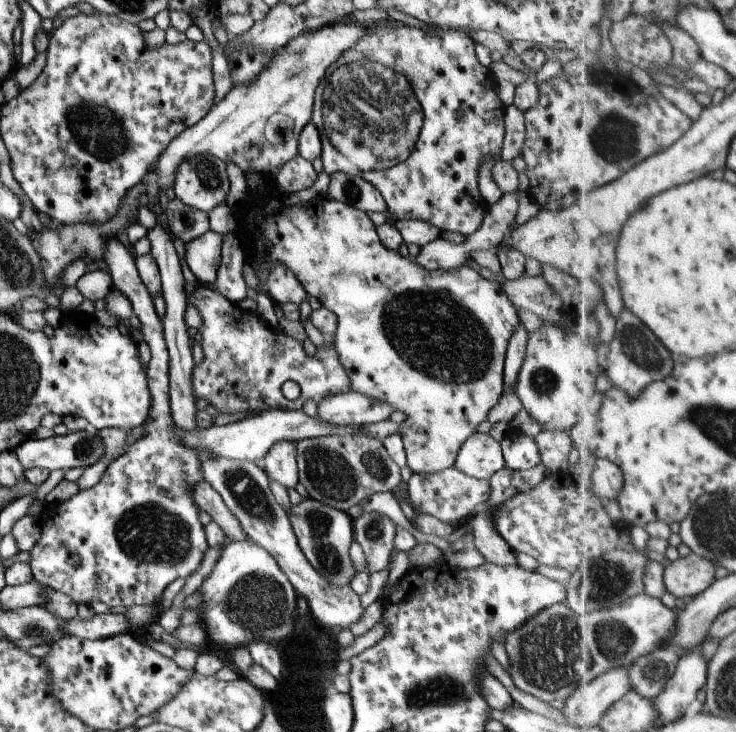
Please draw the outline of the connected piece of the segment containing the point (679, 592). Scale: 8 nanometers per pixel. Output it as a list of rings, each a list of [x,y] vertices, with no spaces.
[[[694,552],[687,557],[671,561],[665,570],[666,586],[679,601],[682,598],[690,596],[696,598],[704,594],[708,588],[712,588],[716,580],[718,580],[716,562]]]

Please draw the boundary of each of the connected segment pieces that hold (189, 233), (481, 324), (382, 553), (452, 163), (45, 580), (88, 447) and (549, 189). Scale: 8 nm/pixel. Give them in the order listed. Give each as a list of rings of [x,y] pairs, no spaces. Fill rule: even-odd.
[[[176,197],[169,200],[164,213],[167,217],[168,229],[174,237],[184,243],[198,238],[210,229],[208,213],[192,208]]]
[[[328,195],[316,196],[308,202],[304,202],[304,204],[278,208],[276,214],[267,214],[264,218],[254,220],[253,224],[252,227],[248,221],[238,221],[237,226],[239,228],[236,231],[237,236],[247,244],[247,251],[250,250],[247,261],[249,261],[252,270],[254,272],[258,270],[256,262],[262,268],[262,272],[266,274],[276,264],[284,264],[294,276],[297,276],[307,294],[317,298],[322,306],[328,308],[338,318],[337,330],[332,335],[334,337],[334,348],[338,352],[340,364],[350,378],[351,390],[358,392],[358,394],[364,394],[364,396],[370,396],[374,400],[386,402],[386,404],[392,406],[393,411],[400,410],[405,414],[405,419],[398,426],[398,433],[403,438],[408,468],[416,474],[434,474],[434,472],[452,467],[464,441],[469,436],[479,432],[478,427],[486,421],[488,412],[498,404],[498,400],[500,400],[504,391],[506,349],[508,341],[520,326],[520,319],[514,304],[508,300],[508,295],[504,292],[500,281],[486,279],[474,268],[466,266],[460,266],[460,268],[448,270],[448,272],[446,270],[430,272],[424,267],[418,266],[412,257],[404,257],[398,252],[388,250],[379,240],[377,226],[370,220],[366,212],[358,210],[358,208],[346,204],[346,202],[331,199]],[[258,244],[266,246],[268,254],[260,254],[260,250],[257,250]]]
[[[355,511],[353,513],[354,540],[366,556],[366,571],[386,570],[394,555],[394,538],[397,526],[385,514]]]
[[[404,24],[396,26],[396,28],[382,27],[376,28],[376,30],[372,28],[364,38],[360,38],[348,52],[338,56],[338,60],[330,68],[327,68],[324,81],[325,84],[316,89],[311,118],[319,130],[323,144],[320,155],[323,170],[330,175],[340,171],[352,176],[361,176],[373,184],[382,194],[387,206],[386,212],[390,212],[394,221],[426,221],[439,228],[441,232],[448,230],[460,232],[466,236],[480,228],[489,207],[479,191],[480,162],[484,162],[484,158],[501,158],[501,148],[505,138],[506,106],[495,91],[496,79],[492,76],[491,69],[480,64],[475,54],[475,42],[466,31],[431,27],[425,32],[422,28],[408,27]]]
[[[117,236],[104,242],[102,262],[106,264],[106,270],[111,274],[114,287],[121,290],[124,293],[124,296],[126,296],[126,298],[132,303],[134,322],[140,328],[142,336],[144,336],[144,342],[148,344],[148,348],[150,348],[151,352],[151,360],[147,365],[146,378],[148,378],[148,388],[150,388],[152,402],[150,402],[148,417],[142,424],[142,426],[144,426],[144,436],[140,436],[140,440],[132,442],[124,454],[118,455],[110,464],[108,464],[104,474],[102,474],[102,478],[92,488],[78,491],[78,494],[74,494],[72,498],[68,498],[68,500],[65,500],[64,502],[50,503],[46,505],[38,517],[38,520],[41,521],[42,534],[40,540],[38,540],[38,544],[36,544],[36,546],[32,548],[32,551],[30,551],[30,562],[28,562],[32,571],[32,576],[35,580],[38,580],[43,586],[56,590],[56,592],[61,592],[62,594],[66,594],[66,596],[70,596],[77,605],[87,604],[88,606],[92,606],[94,602],[104,602],[104,604],[108,604],[110,608],[113,606],[116,608],[118,608],[118,606],[124,606],[124,608],[126,608],[126,606],[131,607],[136,605],[159,606],[162,599],[162,593],[168,588],[168,584],[174,582],[176,578],[186,579],[189,577],[200,566],[200,563],[203,561],[204,553],[209,549],[207,536],[204,530],[205,526],[202,525],[199,520],[200,508],[196,506],[196,502],[194,502],[194,498],[192,498],[192,492],[194,492],[196,484],[200,484],[200,482],[204,481],[201,458],[196,452],[194,452],[194,450],[190,450],[186,444],[182,444],[182,442],[178,440],[178,434],[176,434],[176,424],[174,423],[174,420],[172,420],[172,414],[170,414],[170,402],[168,398],[169,354],[165,343],[163,324],[162,320],[158,318],[158,314],[156,314],[153,296],[148,292],[146,285],[142,282],[142,279],[138,274],[135,257],[132,247],[124,246],[124,244],[118,240]]]
[[[87,427],[84,430],[66,435],[55,435],[42,440],[32,438],[19,444],[14,451],[24,471],[30,468],[42,468],[42,470],[46,469],[48,471],[86,468],[97,464],[106,456],[104,444],[102,444],[102,440],[98,436],[98,430],[95,427]]]
[[[569,60],[560,74],[555,78],[544,82],[539,87],[539,93],[538,104],[536,104],[534,108],[530,108],[530,110],[524,112],[526,138],[521,150],[521,155],[526,162],[525,173],[527,174],[531,185],[528,186],[526,192],[530,192],[530,187],[532,187],[532,194],[530,194],[530,196],[538,202],[541,209],[549,211],[567,209],[571,204],[576,202],[579,194],[591,194],[597,188],[602,188],[603,186],[609,185],[611,182],[622,178],[622,176],[627,172],[630,172],[635,166],[638,166],[638,164],[643,163],[647,158],[652,158],[655,154],[664,152],[664,150],[668,150],[668,148],[672,148],[676,142],[692,130],[692,117],[688,116],[688,113],[685,113],[683,109],[677,108],[663,95],[650,96],[650,94],[646,94],[634,80],[626,80],[626,75],[622,74],[618,76],[618,74],[606,72],[605,70],[598,70],[595,72],[584,64],[580,64],[573,60]]]

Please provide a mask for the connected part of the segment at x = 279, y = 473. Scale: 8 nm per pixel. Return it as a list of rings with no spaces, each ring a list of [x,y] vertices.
[[[280,440],[264,457],[264,472],[270,480],[280,482],[286,488],[294,488],[299,482],[296,460],[298,441]]]

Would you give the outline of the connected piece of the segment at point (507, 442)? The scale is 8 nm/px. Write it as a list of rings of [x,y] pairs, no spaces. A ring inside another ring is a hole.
[[[511,430],[500,444],[505,467],[510,470],[530,470],[541,462],[535,438],[528,434]]]

